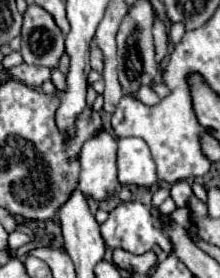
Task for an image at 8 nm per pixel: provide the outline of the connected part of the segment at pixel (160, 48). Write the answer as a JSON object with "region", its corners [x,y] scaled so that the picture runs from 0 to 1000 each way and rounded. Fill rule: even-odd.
{"region":[[[705,72],[705,94],[695,94],[695,144],[705,165],[705,216],[718,230],[732,230],[732,216],[750,209],[759,194],[759,115],[750,115],[750,94],[732,72]]]}

